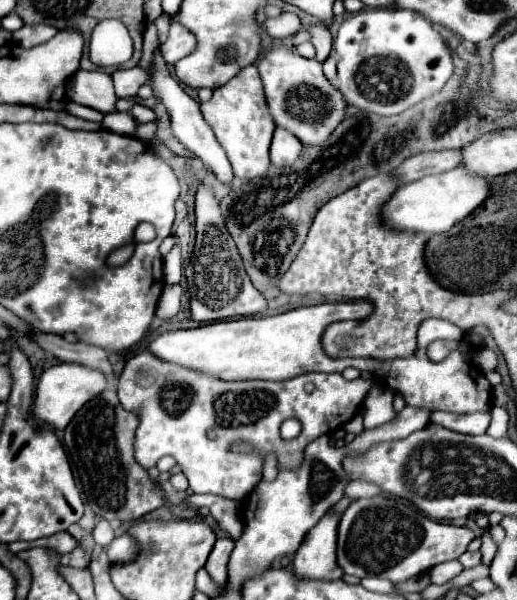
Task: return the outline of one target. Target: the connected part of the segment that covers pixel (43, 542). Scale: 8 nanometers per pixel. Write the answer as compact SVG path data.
M58 532L50 538L40 538L37 540L38 546L46 546L46 548L54 548L60 554L66 554L70 550L74 550L78 546L78 542L68 534L68 532Z

